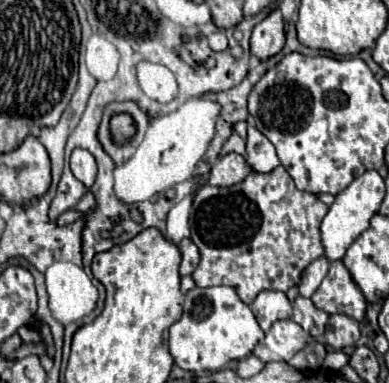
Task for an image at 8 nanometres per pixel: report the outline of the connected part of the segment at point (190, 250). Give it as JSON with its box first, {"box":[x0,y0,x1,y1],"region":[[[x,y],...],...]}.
{"box":[180,238,200,276],"region":[[[184,238],[184,240],[180,242],[180,250],[182,250],[180,274],[182,274],[182,276],[190,276],[190,274],[196,270],[198,262],[200,262],[198,248],[196,248],[196,244],[194,244],[190,238]]]}

